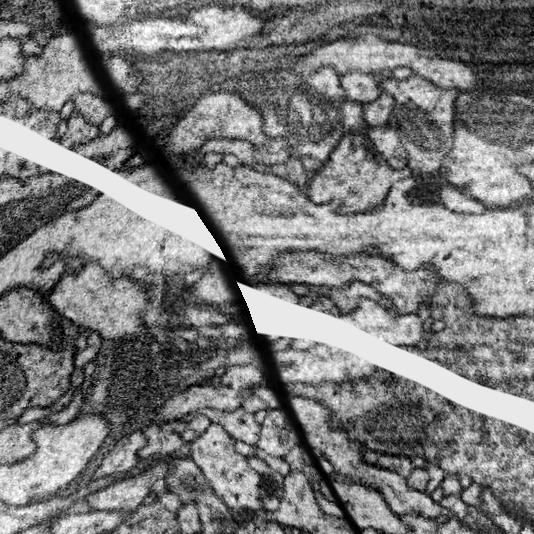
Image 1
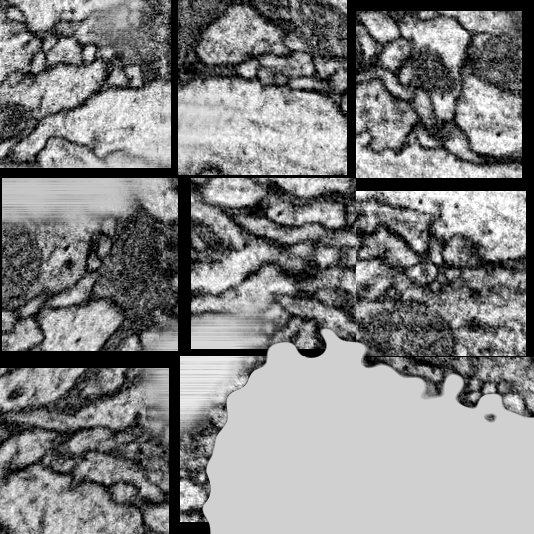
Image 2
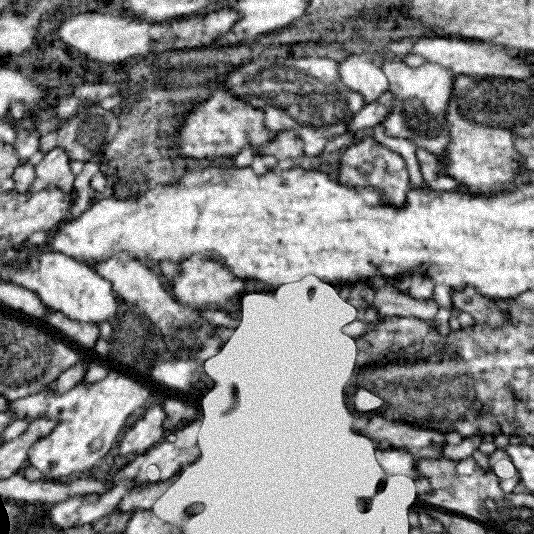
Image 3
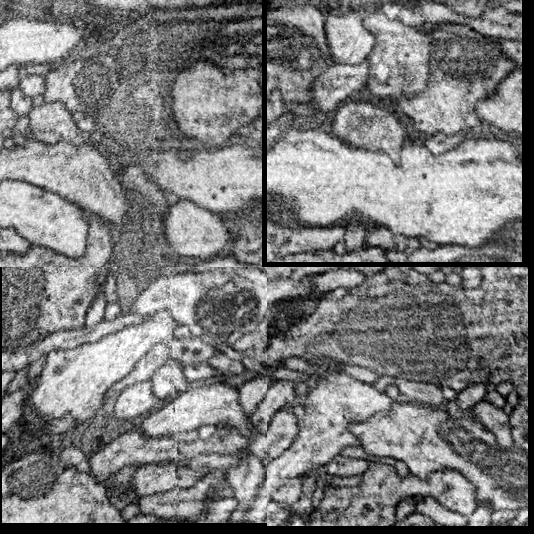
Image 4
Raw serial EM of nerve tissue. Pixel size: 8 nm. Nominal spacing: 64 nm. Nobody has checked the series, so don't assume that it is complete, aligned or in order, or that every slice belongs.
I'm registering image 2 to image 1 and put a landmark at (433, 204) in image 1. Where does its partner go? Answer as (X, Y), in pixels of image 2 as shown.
(448, 151)

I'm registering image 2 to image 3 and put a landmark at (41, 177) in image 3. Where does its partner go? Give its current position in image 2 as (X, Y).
(53, 60)

